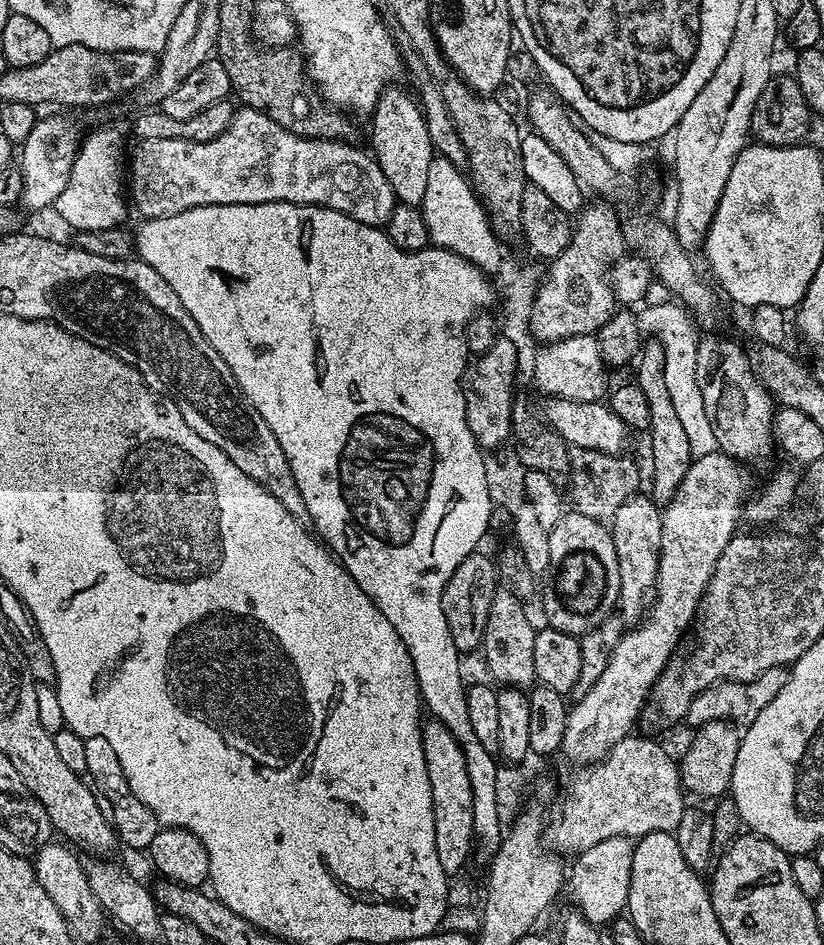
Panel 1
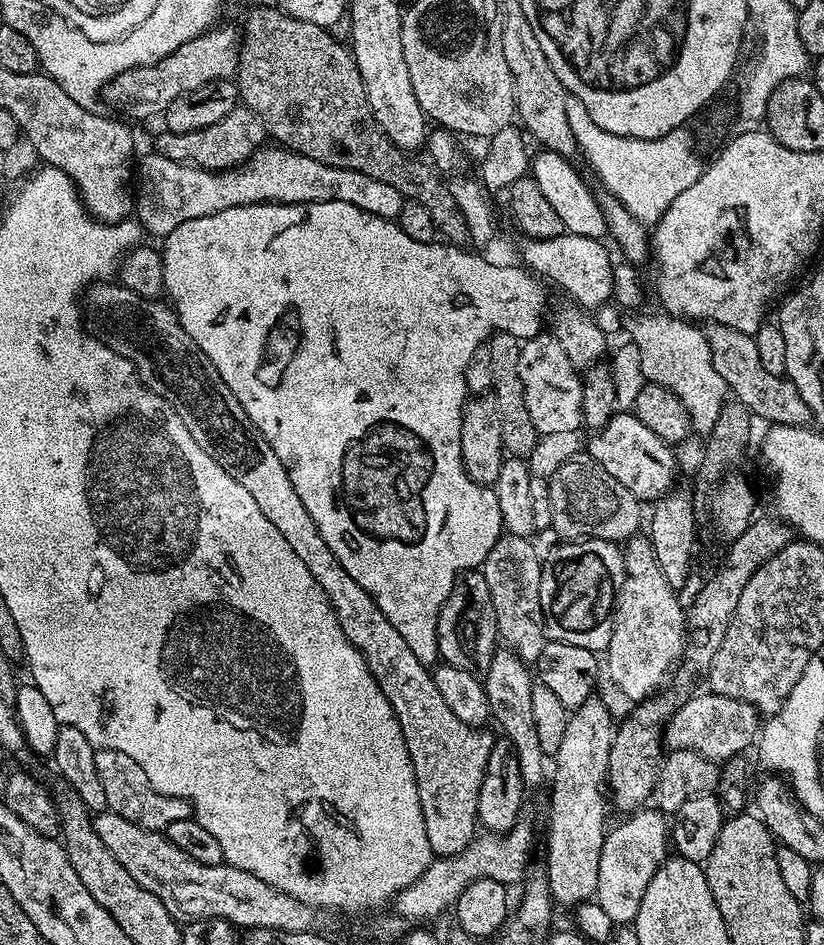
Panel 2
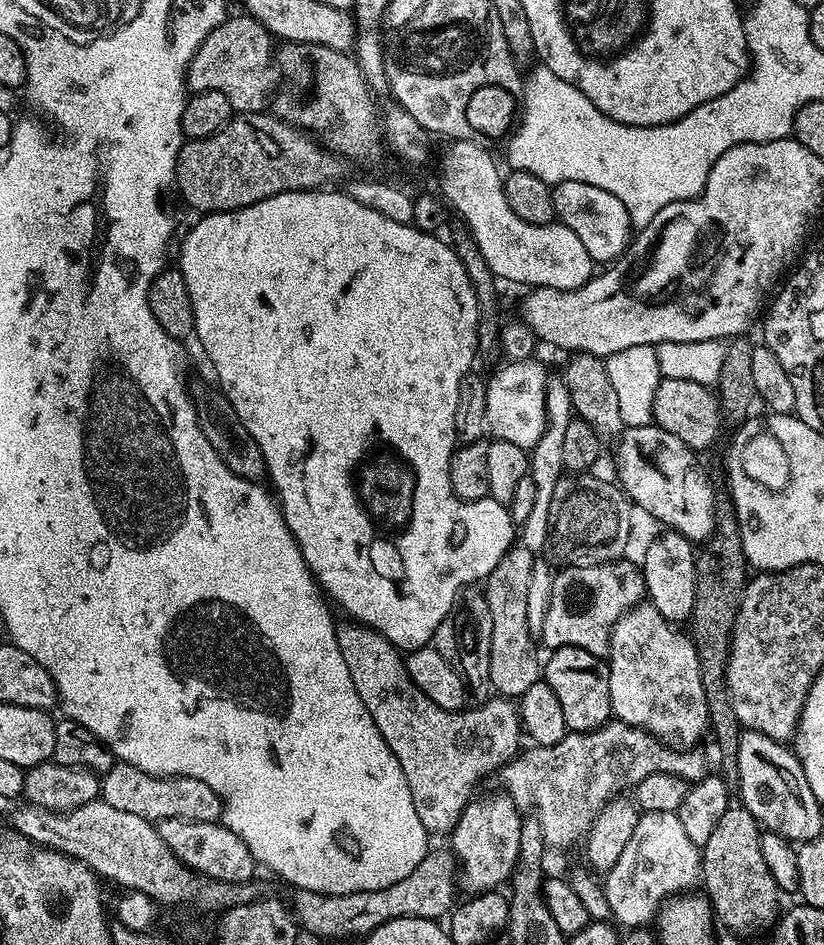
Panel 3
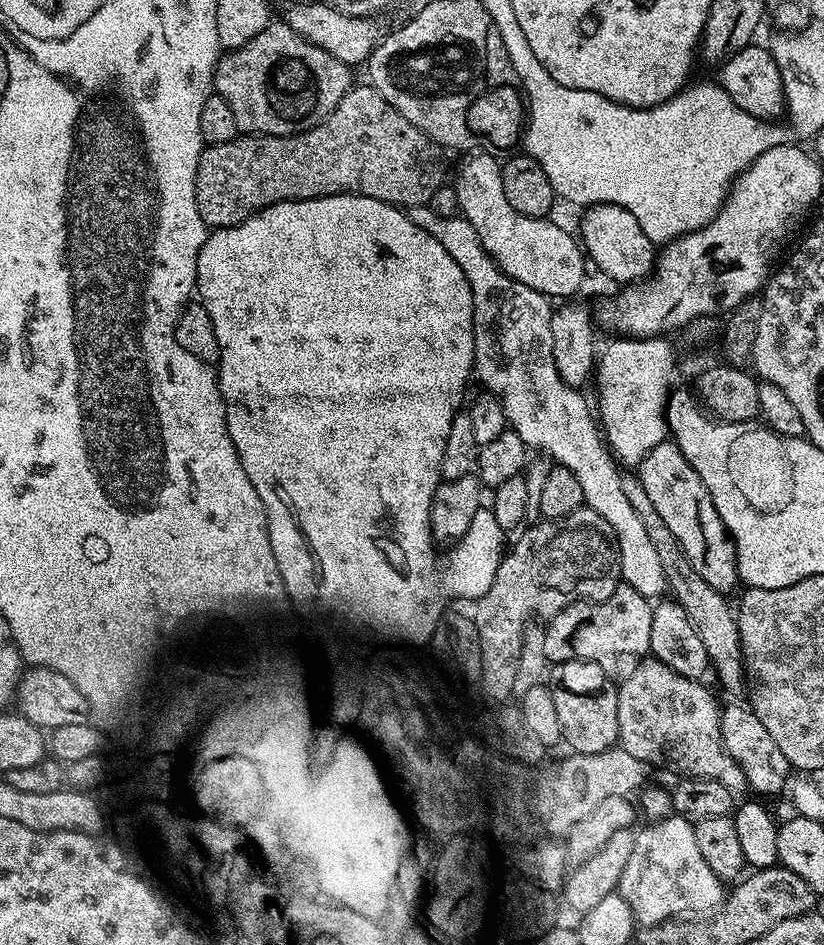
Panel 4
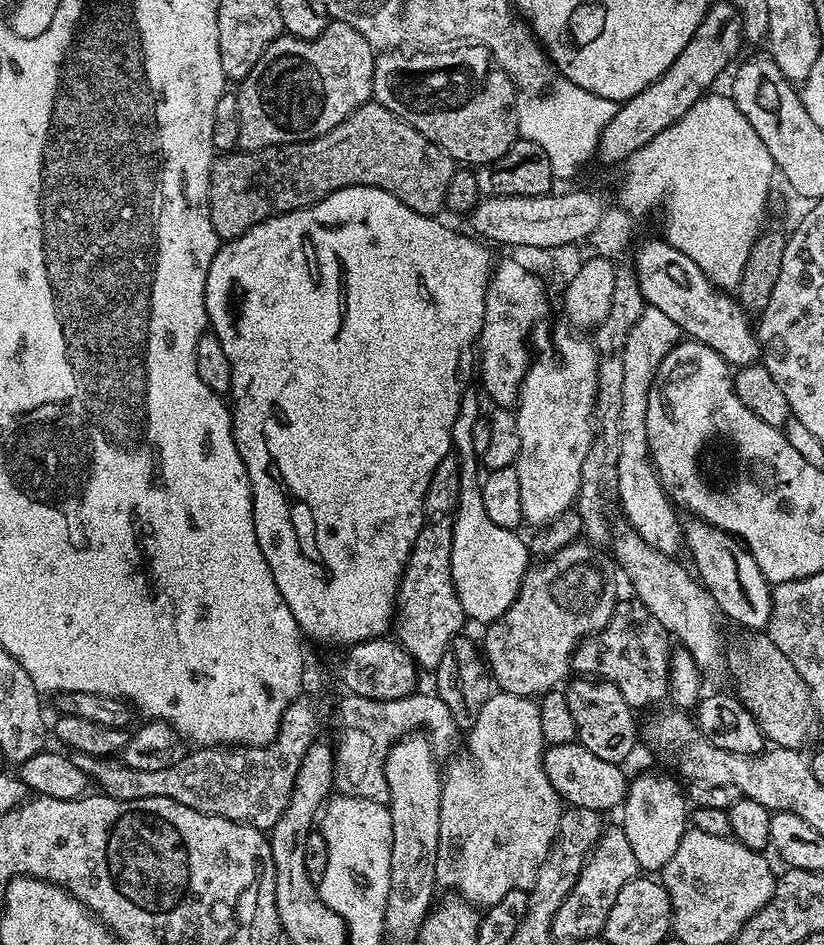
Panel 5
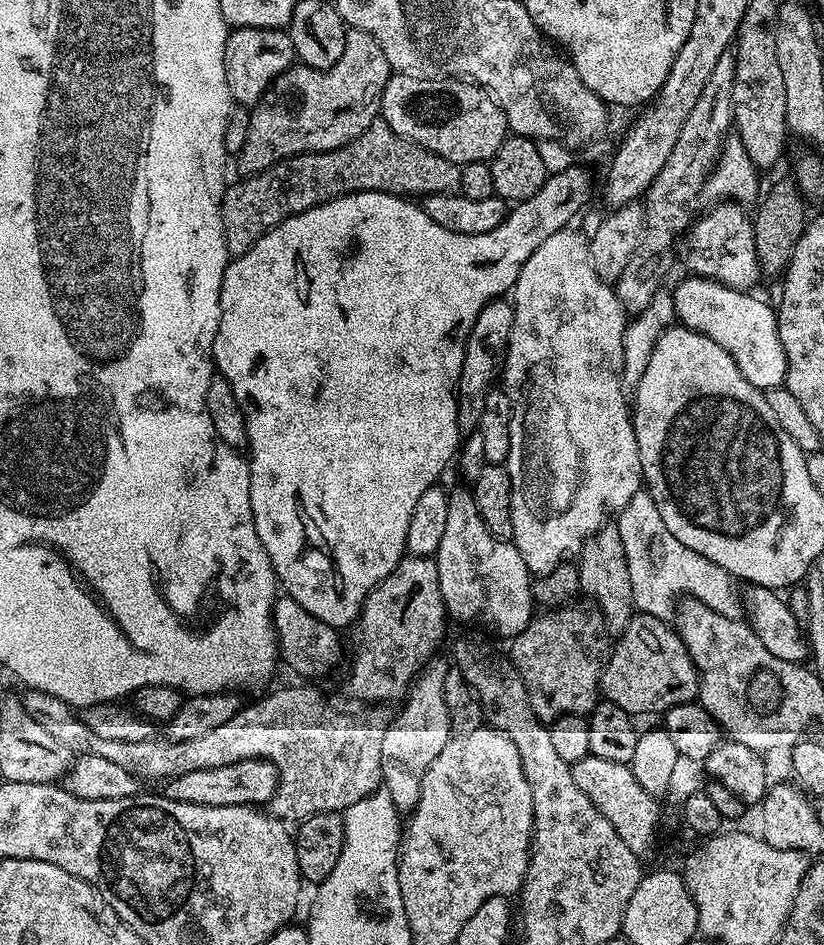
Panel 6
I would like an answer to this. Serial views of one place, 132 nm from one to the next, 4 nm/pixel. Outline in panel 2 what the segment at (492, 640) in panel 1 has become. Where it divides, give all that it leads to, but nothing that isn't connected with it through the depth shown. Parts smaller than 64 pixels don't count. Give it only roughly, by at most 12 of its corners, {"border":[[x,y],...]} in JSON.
{"border":[[497,650],[484,677],[491,719],[525,785],[545,783],[529,665]]}

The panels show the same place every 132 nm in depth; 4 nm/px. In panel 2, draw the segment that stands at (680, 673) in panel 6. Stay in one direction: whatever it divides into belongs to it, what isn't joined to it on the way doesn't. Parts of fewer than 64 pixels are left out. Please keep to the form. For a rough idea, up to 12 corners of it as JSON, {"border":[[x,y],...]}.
{"border":[[566,540],[543,557],[548,640],[608,651],[624,554]]}

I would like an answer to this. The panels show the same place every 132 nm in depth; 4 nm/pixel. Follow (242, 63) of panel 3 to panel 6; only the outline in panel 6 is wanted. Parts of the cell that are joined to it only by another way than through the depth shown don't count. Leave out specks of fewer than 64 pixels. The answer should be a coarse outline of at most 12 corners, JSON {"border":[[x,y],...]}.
{"border":[[348,28],[324,72],[296,62],[248,112],[241,173],[329,152],[380,116],[390,69]]}

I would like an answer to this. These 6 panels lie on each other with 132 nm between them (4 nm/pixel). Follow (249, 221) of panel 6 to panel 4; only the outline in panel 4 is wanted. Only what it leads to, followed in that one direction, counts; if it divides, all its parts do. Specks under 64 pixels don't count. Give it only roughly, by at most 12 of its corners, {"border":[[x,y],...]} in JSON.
{"border":[[371,83],[316,128],[209,144],[209,229],[283,200],[405,210],[445,183],[441,145]]}

